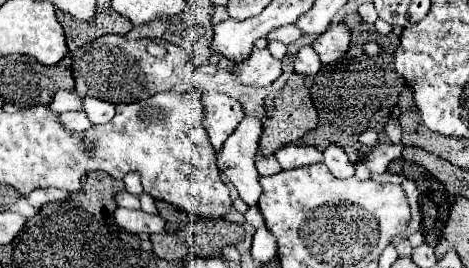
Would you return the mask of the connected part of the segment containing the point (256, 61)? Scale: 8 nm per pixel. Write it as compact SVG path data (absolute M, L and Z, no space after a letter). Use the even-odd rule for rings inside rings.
M253 48L245 60L233 64L231 74L235 80L239 80L245 86L263 88L273 84L281 76L281 62L275 60L269 54L269 50Z

